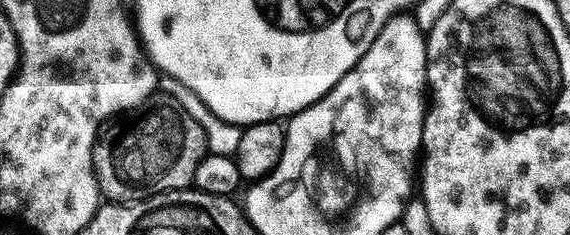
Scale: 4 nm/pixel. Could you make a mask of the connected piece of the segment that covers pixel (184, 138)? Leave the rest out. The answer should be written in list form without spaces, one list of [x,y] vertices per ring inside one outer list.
[[[155,91],[144,104],[137,105],[127,112],[119,113],[117,117],[105,122],[99,129],[98,137],[94,140],[94,174],[98,180],[99,194],[110,203],[129,203],[142,201],[146,197],[154,197],[157,193],[171,193],[174,189],[189,189],[194,184],[196,167],[200,167],[200,159],[204,159],[207,152],[204,127],[200,127],[200,123],[196,123],[196,119],[192,119],[192,115],[188,115],[188,111],[184,111],[184,107],[180,107],[178,102],[172,99],[172,95]]]

